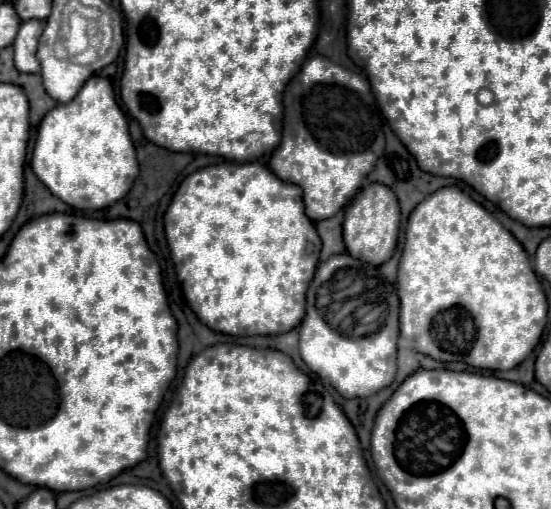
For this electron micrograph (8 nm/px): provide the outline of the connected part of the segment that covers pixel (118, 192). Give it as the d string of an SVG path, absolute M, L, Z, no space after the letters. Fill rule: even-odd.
M92 76L84 82L76 98L68 104L54 106L40 122L38 136L30 162L34 174L40 182L62 202L78 210L102 210L124 198L132 188L134 178L138 176L138 160L134 152L134 144L130 140L128 122L120 106L116 104L112 84L102 76Z

